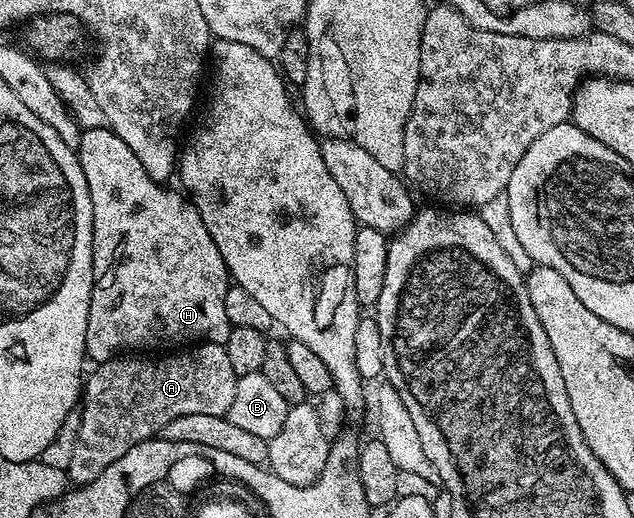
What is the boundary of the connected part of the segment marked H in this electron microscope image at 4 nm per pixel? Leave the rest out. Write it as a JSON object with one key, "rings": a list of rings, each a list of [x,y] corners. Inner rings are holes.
{"rings":[[[87,129],[81,134],[81,142],[76,149],[77,158],[81,160],[83,175],[87,179],[87,191],[91,195],[93,208],[93,290],[91,291],[91,307],[87,311],[87,339],[85,340],[85,356],[90,362],[111,361],[119,351],[157,351],[160,345],[181,347],[186,343],[208,343],[224,345],[229,338],[231,328],[227,319],[227,311],[223,308],[223,299],[227,299],[227,291],[231,284],[231,271],[223,263],[223,255],[219,255],[219,247],[215,247],[215,239],[211,239],[211,231],[203,223],[199,211],[193,206],[188,196],[176,193],[173,189],[165,189],[162,182],[151,179],[147,171],[143,171],[143,163],[135,159],[135,151],[119,139],[112,129]]]}

